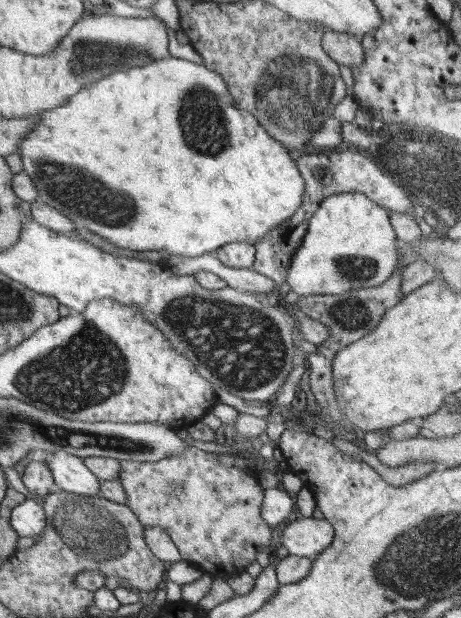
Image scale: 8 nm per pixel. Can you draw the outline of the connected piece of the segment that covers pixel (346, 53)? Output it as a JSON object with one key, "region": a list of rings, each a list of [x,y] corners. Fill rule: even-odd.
{"region":[[[326,30],[322,47],[338,63],[345,66],[361,66],[364,63],[362,40],[354,35]]]}

